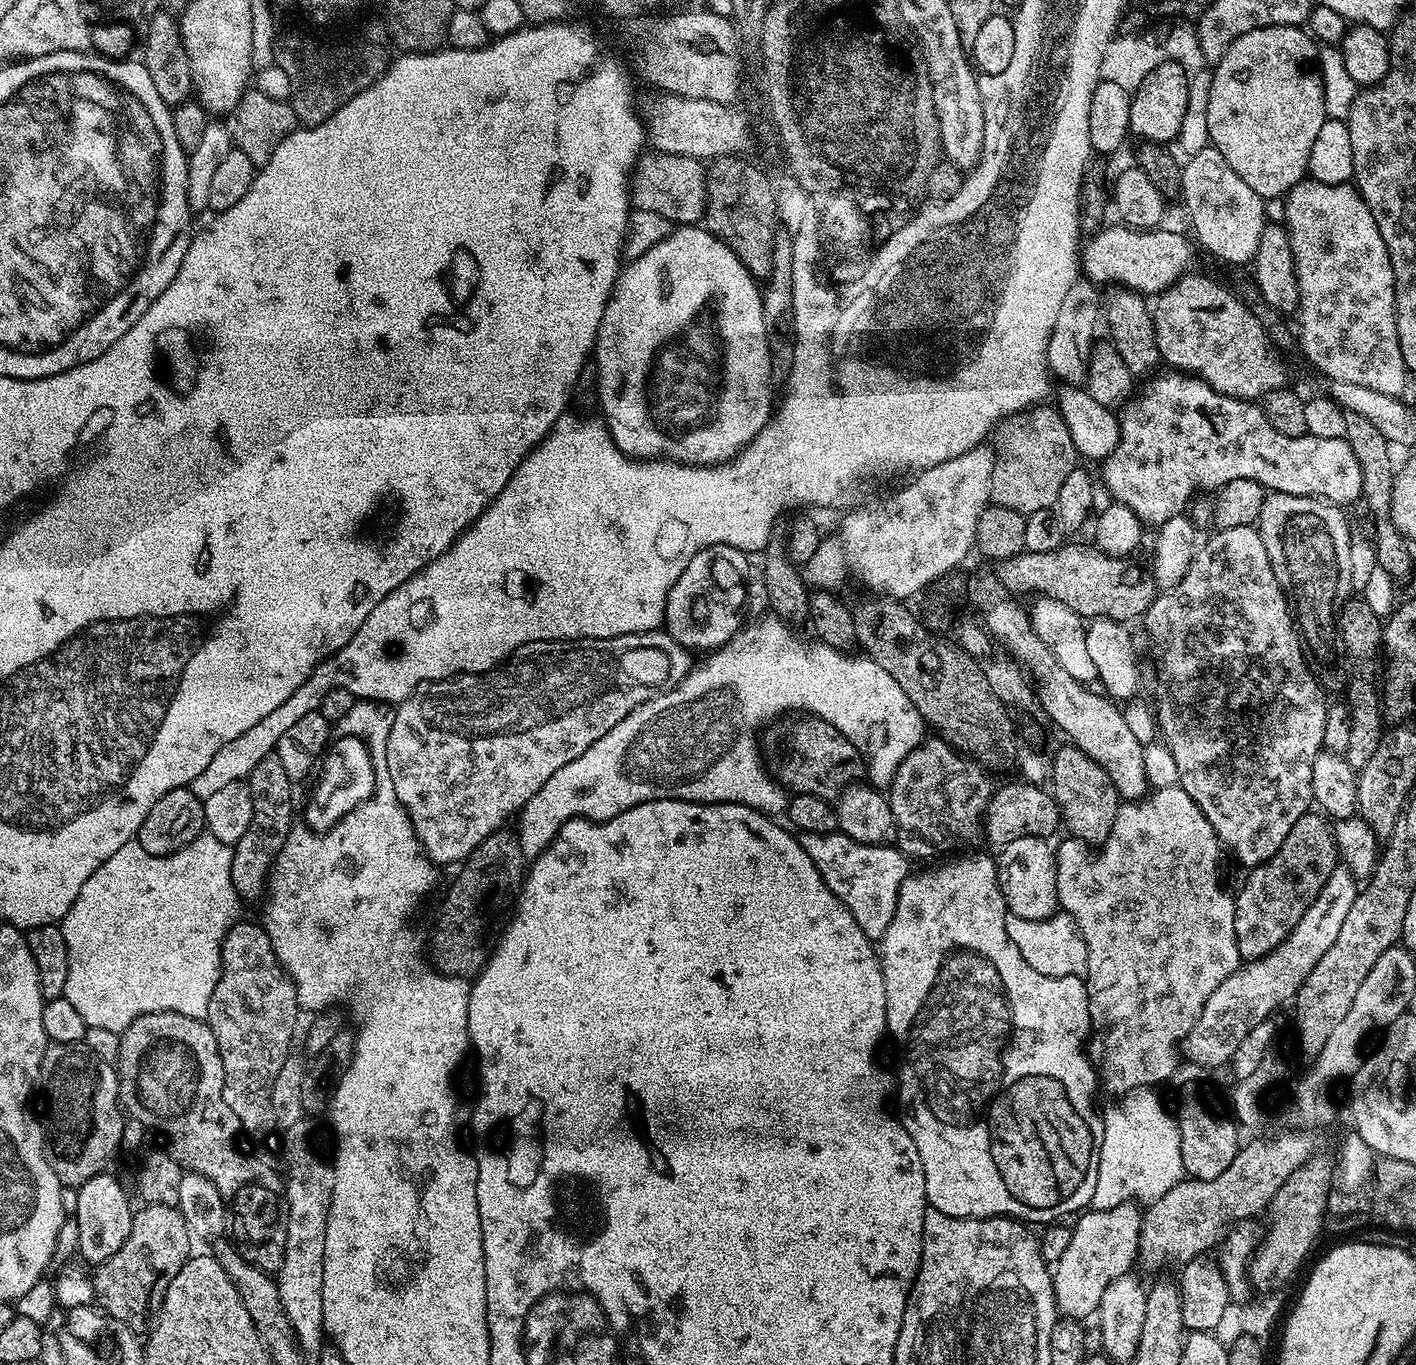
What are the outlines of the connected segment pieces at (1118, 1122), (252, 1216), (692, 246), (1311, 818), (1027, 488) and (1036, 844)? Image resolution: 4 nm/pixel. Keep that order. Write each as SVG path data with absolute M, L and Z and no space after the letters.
M1153 1087L1135 1088L1121 1097L1122 1102L1116 1110L1103 1113L1103 1140L1099 1150L1098 1180L1089 1204L1093 1211L1113 1209L1114 1206L1134 1201L1140 1204L1152 1203L1185 1179L1179 1123L1164 1112L1160 1098L1155 1092L1157 1091Z
M151 1012L150 1014L142 1014L137 1020L132 1020L130 1026L120 1033L120 1059L118 1061L118 1075L120 1077L120 1102L123 1111L129 1117L132 1116L140 1124L145 1124L148 1128L157 1128L162 1135L168 1136L167 1151L171 1152L172 1157L179 1162L181 1168L185 1172L197 1172L202 1174L202 1178L210 1178L210 1182L214 1182L214 1186L218 1186L218 1194L222 1194L224 1199L224 1207L229 1211L230 1236L234 1241L235 1247L241 1256L244 1256L254 1266L258 1266L263 1272L276 1274L283 1265L283 1252L286 1250L286 1234L287 1234L287 1199L284 1197L285 1181L282 1179L281 1173L275 1172L268 1164L263 1164L260 1160L255 1160L248 1152L243 1152L236 1145L236 1139L242 1136L242 1129L238 1118L234 1118L234 1110L230 1110L230 1106L226 1106L226 1098L224 1097L224 1071L222 1070L222 1058L218 1050L218 1042L214 1038L214 1034L210 1030L210 1026L204 1020L195 1020L186 1014L178 1014L177 1012Z
M676 226L673 227L672 233L666 238L662 238L662 242L658 242L658 246L650 246L650 250L646 250L646 254L642 254L636 260L629 260L620 269L620 277L616 279L616 285L612 287L612 296L608 300L606 310L602 314L602 322L598 326L598 334L594 345L594 364L596 360L596 388L600 391L600 408L602 418L608 426L608 432L611 433L616 445L623 450L628 456L635 456L638 460L676 460L680 464L725 464L728 460L733 460L740 451L744 449L749 442L755 438L759 432L767 426L771 420L774 411L774 400L772 404L772 391L774 385L771 376L771 352L767 342L766 325L763 321L763 298L761 296L762 288L756 277L748 273L746 266L734 254L734 250L730 250L730 246L726 246L723 240L709 232L703 226Z
M1315 811L1305 812L1298 822L1294 822L1294 826L1290 826L1286 842L1282 842L1280 849L1265 864L1257 864L1251 869L1249 872L1252 873L1245 878L1240 893L1235 893L1234 934L1245 961L1270 954L1290 935L1338 863L1332 824Z
M1045 402L1005 416L991 433L990 444L996 454L988 491L991 503L1025 514L1056 507L1058 490L1070 470L1078 466L1078 453L1059 407L1050 405Z
M1023 836L999 849L996 861L1005 909L1020 918L1046 919L1057 913L1057 866L1053 845L1045 837Z

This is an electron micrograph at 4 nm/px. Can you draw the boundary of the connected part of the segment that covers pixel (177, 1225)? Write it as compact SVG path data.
M144 1204L132 1213L130 1234L118 1251L110 1254L91 1273L92 1294L99 1311L109 1321L117 1320L127 1328L138 1330L138 1322L149 1323L164 1291L189 1257L193 1255L193 1237L175 1204Z

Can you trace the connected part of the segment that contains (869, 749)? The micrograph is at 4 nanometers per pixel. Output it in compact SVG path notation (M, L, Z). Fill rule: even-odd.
M776 614L771 615L762 617L757 624L750 625L745 632L737 631L723 648L717 648L711 654L705 655L708 657L701 664L699 661L698 666L693 667L692 671L686 674L686 678L682 678L682 682L678 682L676 688L672 688L664 693L663 696L656 696L653 700L647 700L646 703L634 710L630 710L630 714L626 718L622 718L622 722L618 722L618 726L614 726L614 730L602 734L602 738L598 738L598 742L594 742L594 746L590 746L590 750L586 750L586 754L578 754L578 758L574 758L574 762L566 762L566 766L562 766L562 770L555 772L546 782L546 786L542 786L542 790L538 790L538 794L534 794L534 798L527 800L518 813L518 821L520 820L518 839L520 841L520 849L524 852L525 857L536 858L539 857L541 852L546 851L560 832L561 826L568 820L577 818L593 822L612 820L618 814L622 814L634 806L645 804L651 800L681 799L693 800L696 804L741 804L742 806L750 806L754 810L765 814L783 813L788 807L790 796L773 777L772 781L766 773L760 772L760 752L756 749L756 728L770 723L775 716L780 716L783 712L790 711L791 708L796 712L800 712L796 714L807 714L809 717L819 718L833 724L851 744L856 746L860 755L863 756L867 779L877 782L879 787L887 787L894 778L898 766L906 758L906 754L910 754L915 750L919 746L920 741L925 739L926 736L926 732L924 732L926 731L925 722L920 717L919 712L916 711L915 706L910 702L906 690L902 690L902 686L882 666L878 666L878 662L869 660L863 654L847 656L847 651L841 650L839 647L832 647L816 638L803 640L788 625L791 623L787 619L781 618Z

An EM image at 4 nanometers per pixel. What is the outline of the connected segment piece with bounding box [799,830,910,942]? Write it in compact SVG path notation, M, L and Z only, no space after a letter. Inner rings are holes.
M839 830L830 834L806 832L799 841L818 874L822 874L822 882L850 909L854 922L858 922L869 940L883 940L898 906L898 890L910 875L909 857L895 846L854 842L854 838Z

